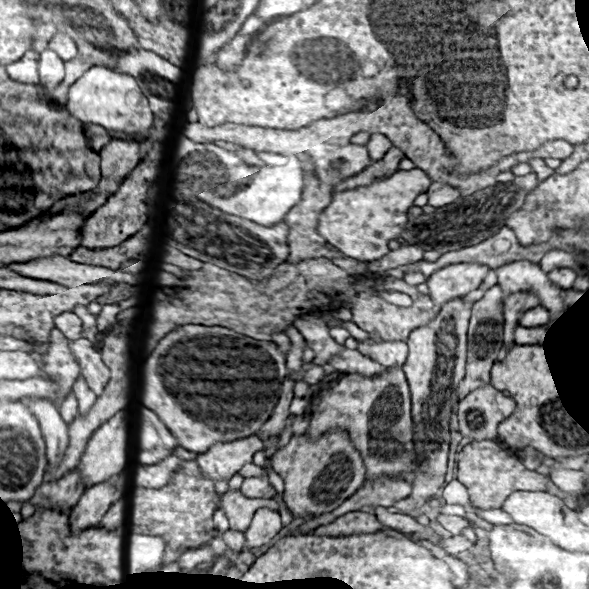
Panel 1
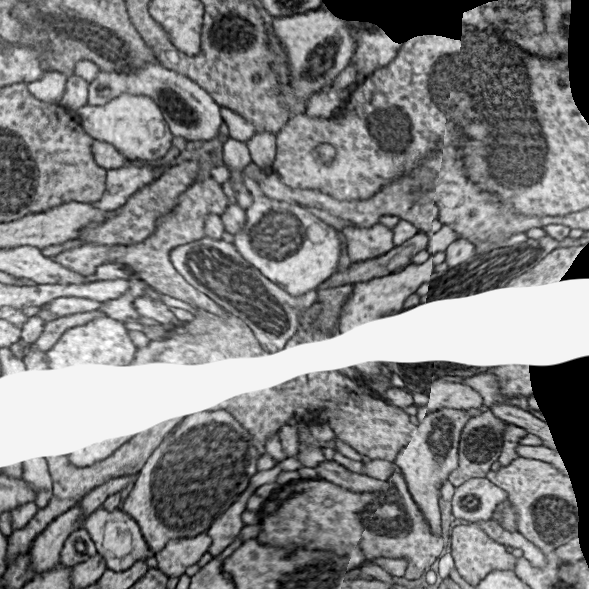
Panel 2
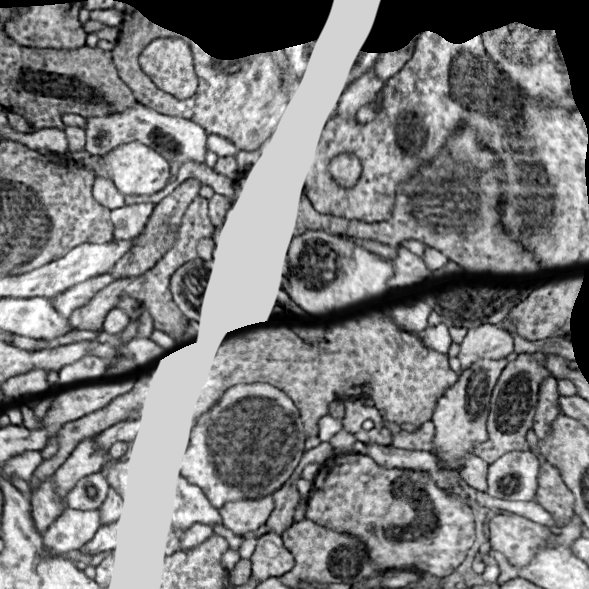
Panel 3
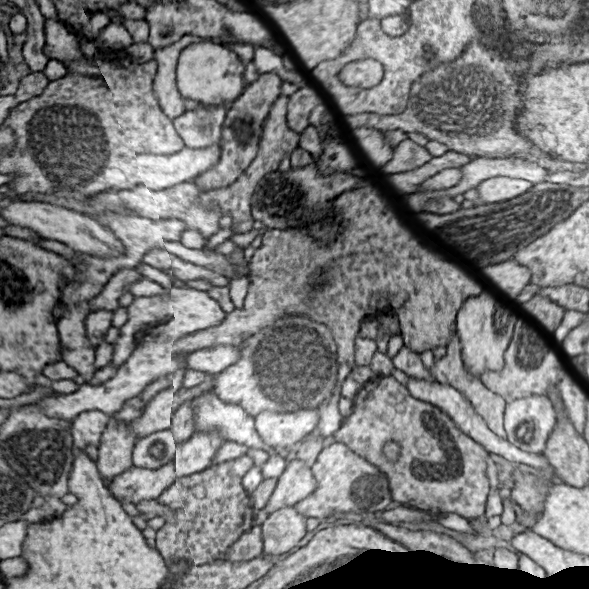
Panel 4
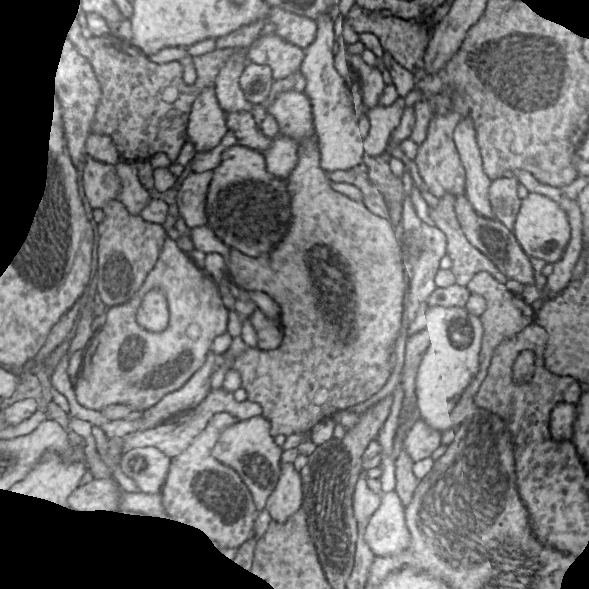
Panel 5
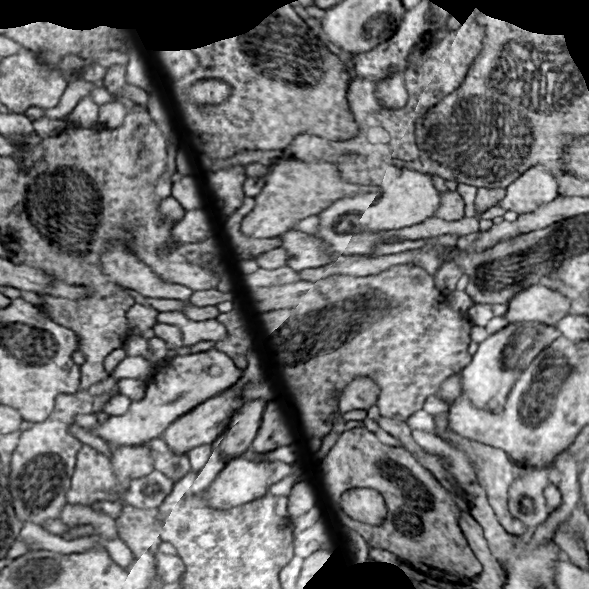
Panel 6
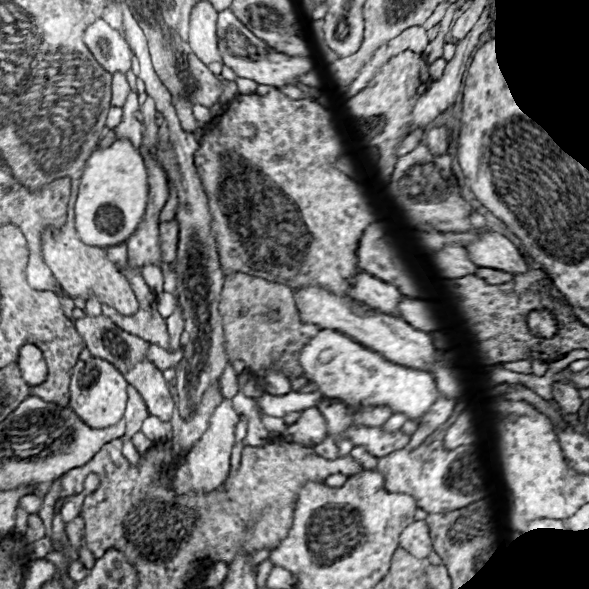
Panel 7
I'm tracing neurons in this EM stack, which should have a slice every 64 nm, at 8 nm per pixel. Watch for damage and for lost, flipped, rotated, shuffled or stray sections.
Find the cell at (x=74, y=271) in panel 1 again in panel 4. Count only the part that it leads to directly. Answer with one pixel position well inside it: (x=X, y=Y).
(x=80, y=233)

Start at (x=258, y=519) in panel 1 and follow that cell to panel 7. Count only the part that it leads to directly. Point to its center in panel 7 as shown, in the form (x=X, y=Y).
(x=494, y=251)

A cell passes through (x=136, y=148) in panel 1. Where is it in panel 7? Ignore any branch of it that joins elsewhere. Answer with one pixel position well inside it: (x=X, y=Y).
(x=136, y=410)

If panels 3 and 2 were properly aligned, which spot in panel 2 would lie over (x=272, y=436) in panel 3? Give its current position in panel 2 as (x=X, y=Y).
(x=218, y=466)

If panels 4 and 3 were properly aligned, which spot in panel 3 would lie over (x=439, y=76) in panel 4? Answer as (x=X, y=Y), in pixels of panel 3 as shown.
(x=423, y=162)

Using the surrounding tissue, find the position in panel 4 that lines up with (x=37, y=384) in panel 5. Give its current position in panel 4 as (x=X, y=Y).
(x=477, y=557)

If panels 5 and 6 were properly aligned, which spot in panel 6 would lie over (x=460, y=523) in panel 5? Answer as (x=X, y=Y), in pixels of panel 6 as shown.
(x=490, y=139)

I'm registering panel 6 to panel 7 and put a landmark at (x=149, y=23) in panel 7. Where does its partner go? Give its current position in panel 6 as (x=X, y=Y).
(x=556, y=235)

